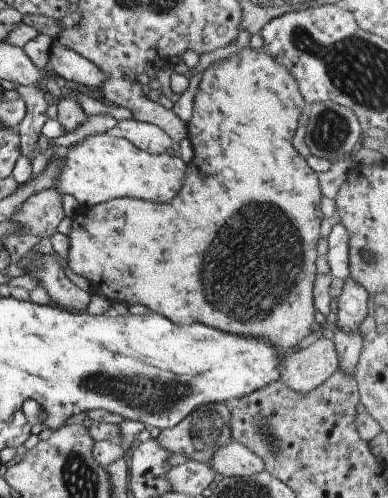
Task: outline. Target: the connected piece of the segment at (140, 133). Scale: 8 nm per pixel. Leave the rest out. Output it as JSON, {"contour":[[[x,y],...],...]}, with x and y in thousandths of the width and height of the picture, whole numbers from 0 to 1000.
{"contour":[[[343,237],[312,239],[302,243],[302,261],[312,265],[312,277],[379,309],[420,309],[441,293],[436,271],[389,247],[351,243]]]}

